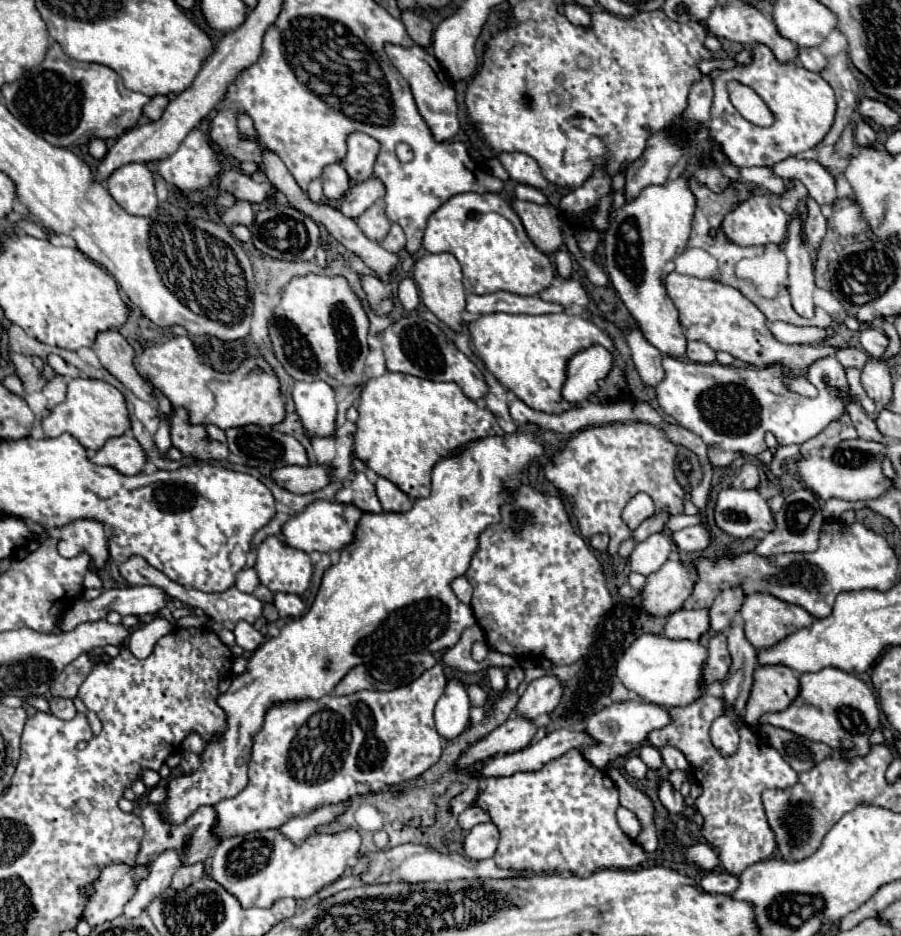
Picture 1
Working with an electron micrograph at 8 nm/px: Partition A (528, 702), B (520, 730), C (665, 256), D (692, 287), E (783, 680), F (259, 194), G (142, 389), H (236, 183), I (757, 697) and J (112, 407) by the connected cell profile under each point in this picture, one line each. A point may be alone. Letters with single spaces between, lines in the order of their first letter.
A
B
C
D
E I
F H
G
J

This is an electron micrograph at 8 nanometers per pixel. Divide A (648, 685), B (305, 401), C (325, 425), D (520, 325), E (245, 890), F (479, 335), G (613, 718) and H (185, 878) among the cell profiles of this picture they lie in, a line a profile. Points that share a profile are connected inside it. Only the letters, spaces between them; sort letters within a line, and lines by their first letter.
A
B C
D F
E
G
H

